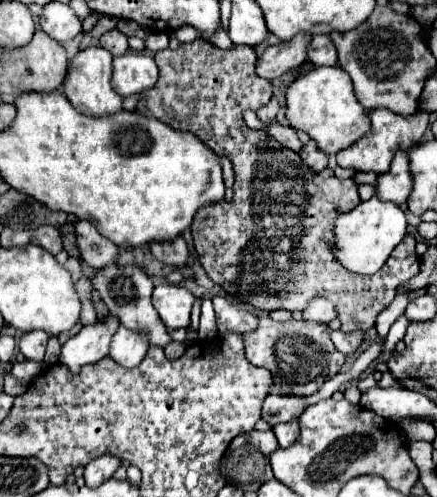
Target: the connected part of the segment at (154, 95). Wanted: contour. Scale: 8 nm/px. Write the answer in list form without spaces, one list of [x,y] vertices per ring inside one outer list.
[[[195,39],[193,43],[183,43],[179,49],[163,49],[155,53],[155,61],[159,67],[157,83],[139,93],[137,113],[155,117],[167,123],[175,131],[189,131],[199,137],[211,151],[227,157],[233,163],[235,185],[233,185],[233,201],[211,203],[201,207],[195,213],[191,233],[195,251],[199,261],[217,285],[221,285],[233,301],[249,303],[261,311],[275,309],[305,309],[307,301],[323,295],[331,303],[335,303],[341,331],[351,333],[353,329],[371,329],[375,327],[377,315],[389,307],[397,293],[397,285],[419,273],[419,257],[415,253],[415,237],[405,235],[397,249],[393,249],[387,263],[375,275],[353,275],[345,267],[335,261],[331,251],[333,241],[333,225],[335,217],[355,209],[361,199],[357,193],[357,183],[353,179],[337,179],[333,169],[323,169],[321,173],[309,173],[297,153],[285,149],[277,141],[269,139],[265,131],[249,129],[243,121],[245,109],[261,109],[271,99],[271,83],[257,77],[255,73],[255,49],[247,45],[237,45],[233,49],[217,49],[205,39]]]

